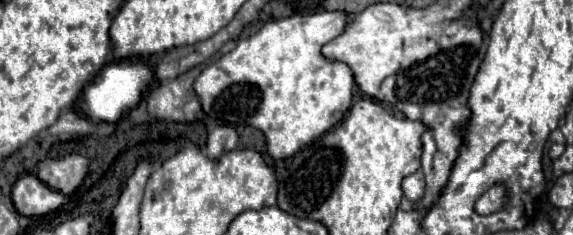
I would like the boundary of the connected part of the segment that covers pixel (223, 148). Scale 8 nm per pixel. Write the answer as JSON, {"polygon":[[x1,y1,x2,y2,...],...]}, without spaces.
{"polygon":[[218,126,208,134,206,142,206,156,210,160,218,160,224,152,234,150,238,144,238,134,232,126]]}

